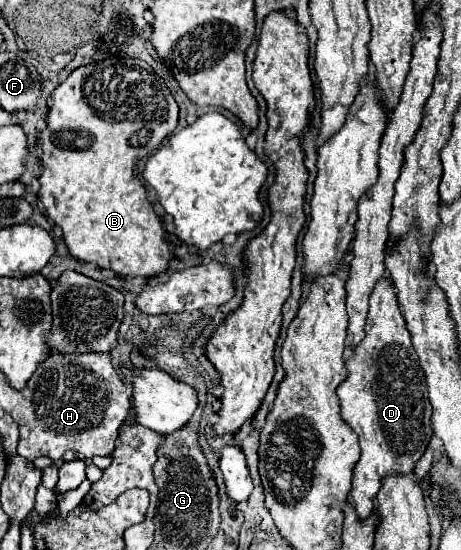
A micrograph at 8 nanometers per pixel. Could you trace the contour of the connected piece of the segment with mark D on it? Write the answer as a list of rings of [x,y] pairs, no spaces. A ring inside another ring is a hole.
[[[383,277],[375,285],[369,297],[365,339],[347,353],[345,363],[349,375],[337,389],[341,419],[357,433],[361,447],[349,499],[359,519],[365,521],[375,511],[375,495],[383,485],[383,477],[411,473],[433,435],[425,373],[411,345],[391,279]]]

